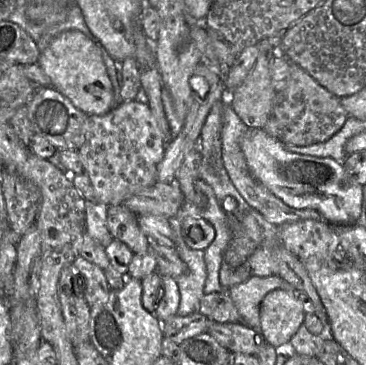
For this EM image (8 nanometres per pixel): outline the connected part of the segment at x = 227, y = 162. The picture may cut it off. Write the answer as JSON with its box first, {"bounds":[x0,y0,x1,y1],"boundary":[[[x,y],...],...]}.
{"bounds":[222,101,325,226],"boundary":[[[225,101],[222,107],[222,125],[222,163],[224,169],[234,188],[251,208],[257,210],[265,219],[276,226],[301,220],[325,221],[324,217],[316,210],[296,209],[288,206],[250,175],[240,147],[240,139],[249,130],[249,127],[242,122],[228,101]]]}

